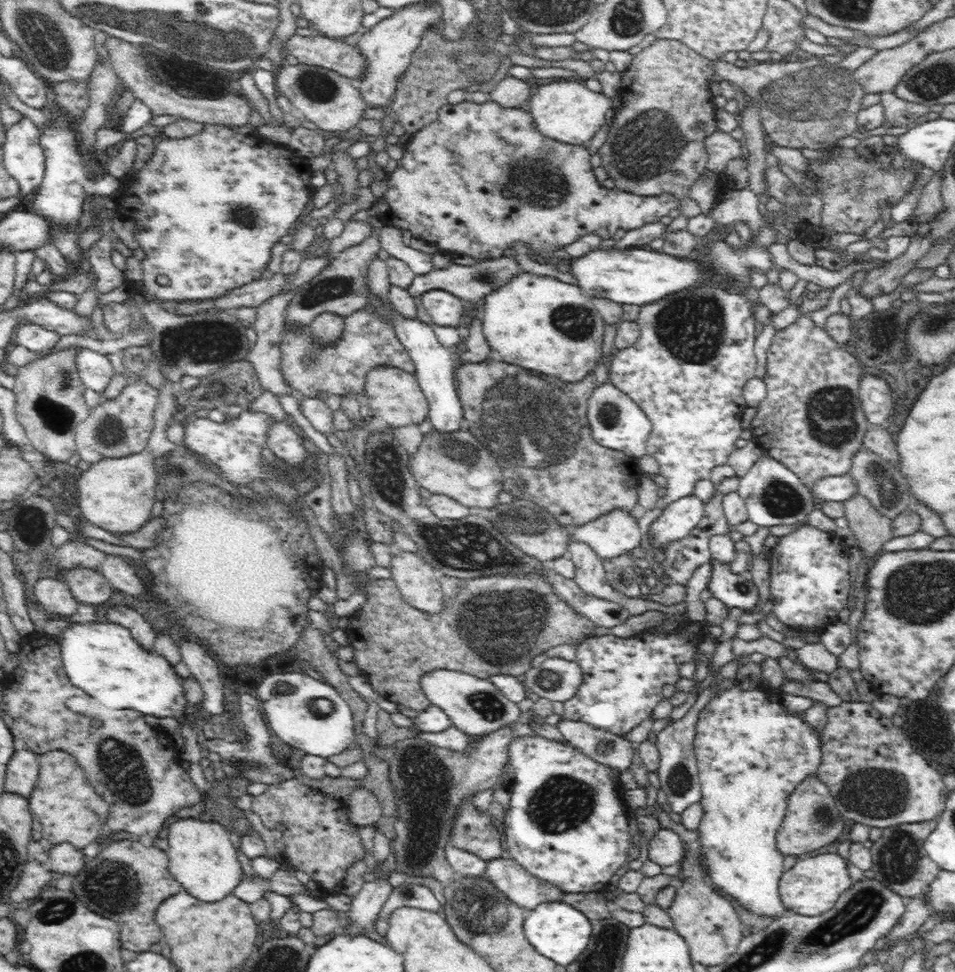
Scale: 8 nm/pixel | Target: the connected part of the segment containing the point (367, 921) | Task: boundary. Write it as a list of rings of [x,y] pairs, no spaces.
[[[386,880],[366,882],[360,892],[352,897],[350,911],[344,914],[349,922],[339,929],[324,934],[324,936],[316,936],[313,948],[316,949],[326,944],[331,937],[343,933],[366,935],[370,931],[374,931],[380,912],[392,890],[393,888]]]

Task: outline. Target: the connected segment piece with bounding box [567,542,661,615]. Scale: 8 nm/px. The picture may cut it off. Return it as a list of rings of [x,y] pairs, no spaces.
[[[570,542],[568,547],[569,559],[575,564],[576,584],[592,596],[617,602],[631,615],[642,614],[646,610],[654,610],[661,606],[660,603],[643,600],[640,597],[632,598],[612,589],[606,582],[603,559],[600,559],[595,551],[586,543]]]

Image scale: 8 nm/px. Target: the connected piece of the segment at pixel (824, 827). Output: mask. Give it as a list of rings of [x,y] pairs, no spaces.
[[[818,771],[811,773],[786,800],[787,810],[776,834],[777,850],[785,857],[803,858],[813,850],[835,842],[844,830],[845,819],[838,812],[834,797],[829,788],[822,783]]]

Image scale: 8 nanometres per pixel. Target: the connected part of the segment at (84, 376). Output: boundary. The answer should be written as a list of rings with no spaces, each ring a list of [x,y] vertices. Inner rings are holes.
[[[84,348],[75,357],[75,368],[82,383],[99,394],[106,391],[114,374],[114,368],[106,355]]]

